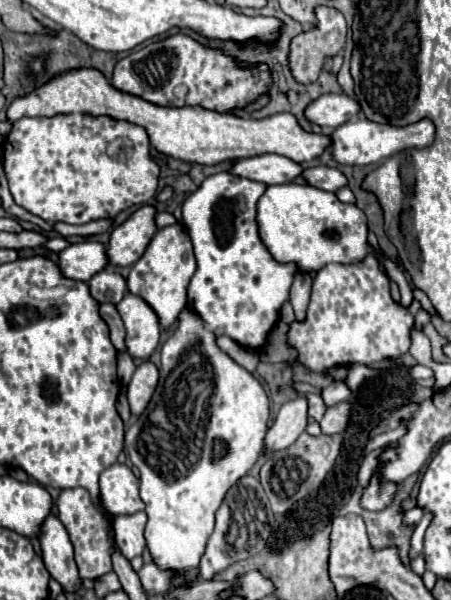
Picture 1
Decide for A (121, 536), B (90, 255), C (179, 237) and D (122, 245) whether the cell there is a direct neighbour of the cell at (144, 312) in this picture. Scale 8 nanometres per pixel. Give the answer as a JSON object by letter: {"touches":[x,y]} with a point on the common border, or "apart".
{"A":"apart","B":"apart","C":{"touches":[149,306]},"D":"apart"}

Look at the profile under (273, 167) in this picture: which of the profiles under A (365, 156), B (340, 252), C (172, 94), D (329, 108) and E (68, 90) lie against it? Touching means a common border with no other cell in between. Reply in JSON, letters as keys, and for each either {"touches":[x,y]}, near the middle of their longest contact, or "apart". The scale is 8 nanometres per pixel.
{"A":"apart","B":{"touches":[280,183]},"C":"apart","D":"apart","E":{"touches":[267,153]}}

